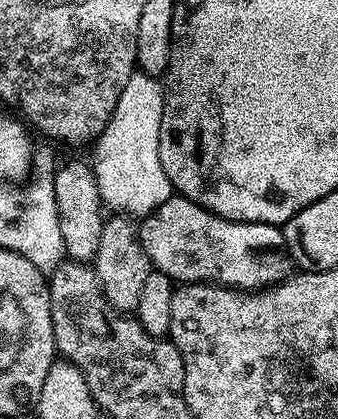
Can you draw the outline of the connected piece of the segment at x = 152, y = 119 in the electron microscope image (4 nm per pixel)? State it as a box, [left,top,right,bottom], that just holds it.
[91,70,174,217]

